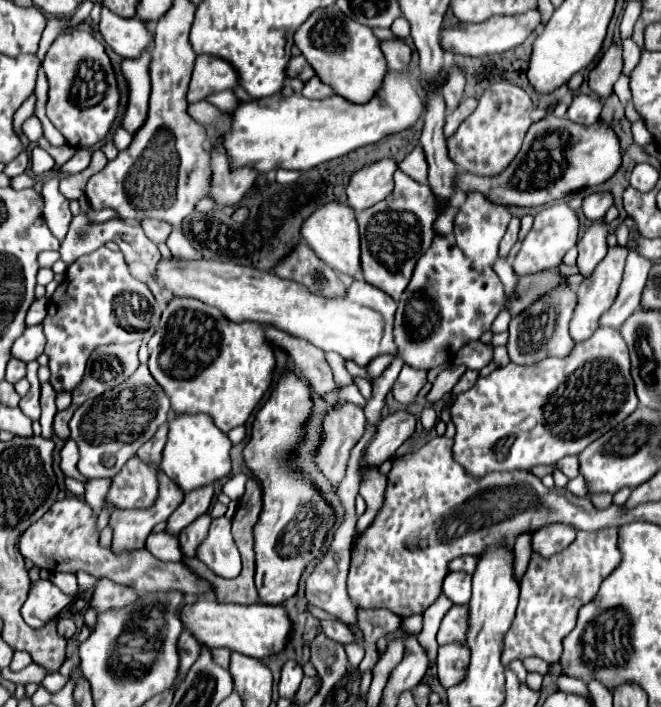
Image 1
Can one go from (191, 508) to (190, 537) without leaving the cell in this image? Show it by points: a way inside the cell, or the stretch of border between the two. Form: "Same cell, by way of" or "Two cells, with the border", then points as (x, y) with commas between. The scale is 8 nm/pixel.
Two cells, with the border (177, 536), (188, 525), (196, 521), (200, 515), (208, 512)

